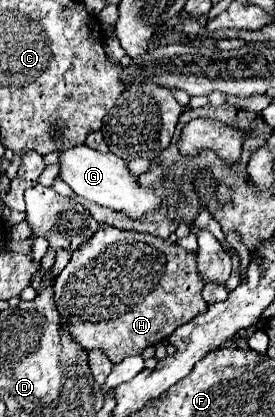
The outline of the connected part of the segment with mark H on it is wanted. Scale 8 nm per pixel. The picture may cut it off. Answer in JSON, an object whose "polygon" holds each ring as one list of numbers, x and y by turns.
{"polygon":[[102,226,72,254,72,260,56,276,54,298,60,316,66,320,66,330,74,336,74,340,84,350,100,348,114,364,118,364,130,354,142,354,144,348,168,340,178,326,206,312,208,304,202,298,202,288,204,284,198,280,194,252,184,250,172,240]]}

